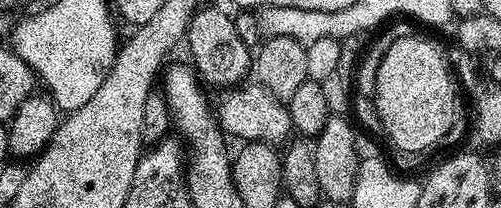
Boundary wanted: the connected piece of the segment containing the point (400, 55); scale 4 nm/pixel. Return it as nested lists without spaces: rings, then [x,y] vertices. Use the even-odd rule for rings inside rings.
[[[416,34],[400,36],[389,47],[379,62],[373,95],[380,127],[385,127],[389,140],[401,152],[425,152],[433,148],[453,128],[453,115],[457,112],[457,92],[453,89],[453,76],[441,52],[429,40],[420,40]]]

